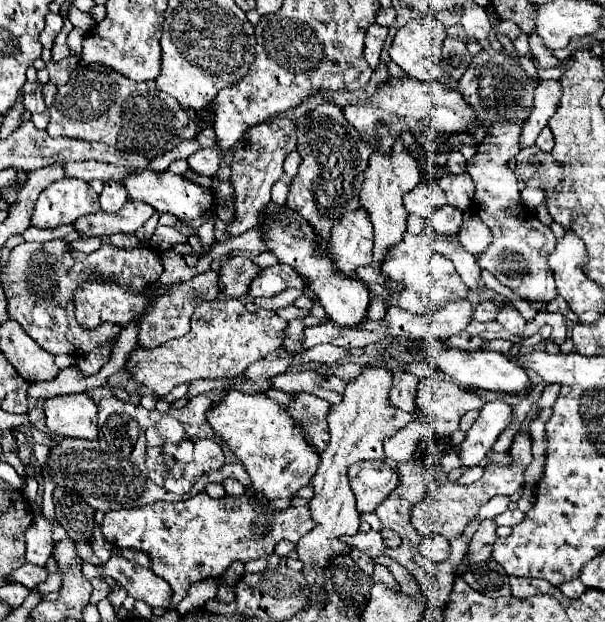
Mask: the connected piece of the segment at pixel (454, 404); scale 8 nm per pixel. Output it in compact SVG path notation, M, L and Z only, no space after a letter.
M424 378L418 384L416 406L422 408L418 420L428 422L436 434L450 436L458 430L458 422L468 410L482 410L484 400L452 380Z

